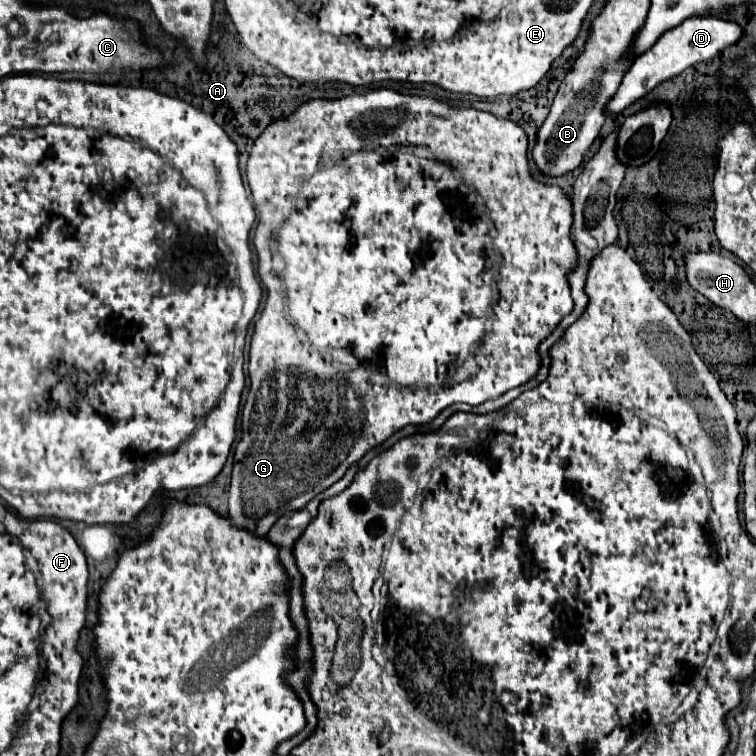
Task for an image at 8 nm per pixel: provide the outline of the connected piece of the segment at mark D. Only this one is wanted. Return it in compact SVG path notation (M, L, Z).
M690 18L690 20L682 22L680 26L664 32L660 36L660 40L650 50L646 50L644 54L640 54L632 62L630 70L622 78L622 84L620 84L616 96L608 104L608 114L622 112L636 98L642 98L644 94L648 94L660 82L670 80L670 78L678 76L680 72L684 72L684 70L688 70L688 68L692 68L692 66L696 66L700 62L712 60L724 48L736 44L742 38L742 34L744 34L744 28L738 22L722 20L722 18Z

